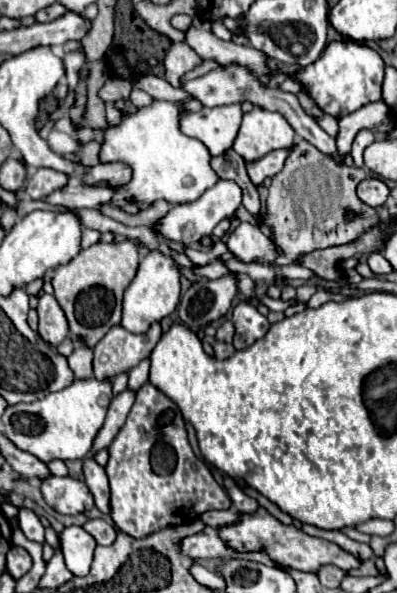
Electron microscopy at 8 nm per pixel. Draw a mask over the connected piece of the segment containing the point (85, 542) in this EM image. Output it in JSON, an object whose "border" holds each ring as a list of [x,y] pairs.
{"border":[[[71,525],[59,533],[59,541],[67,569],[73,575],[87,575],[97,545],[95,539],[83,527]]]}

